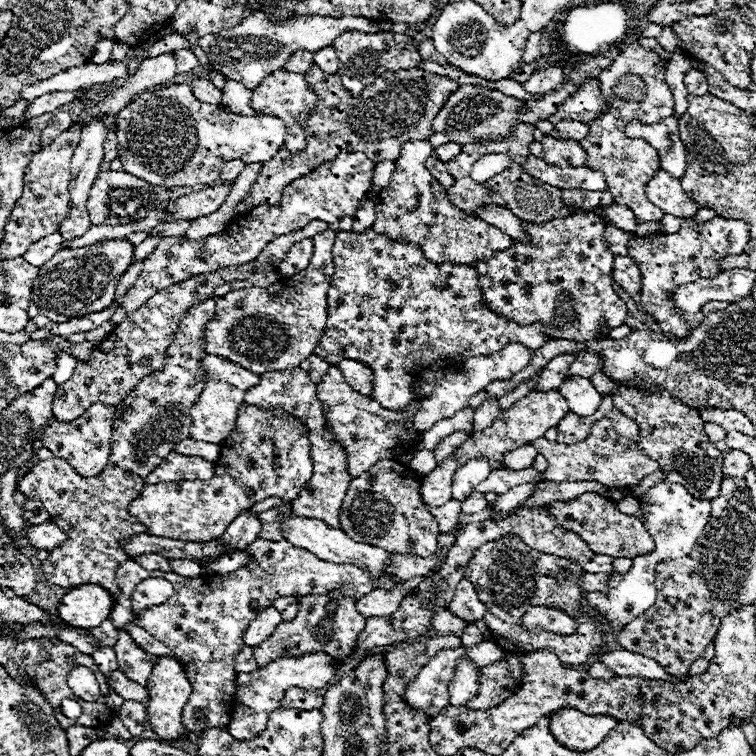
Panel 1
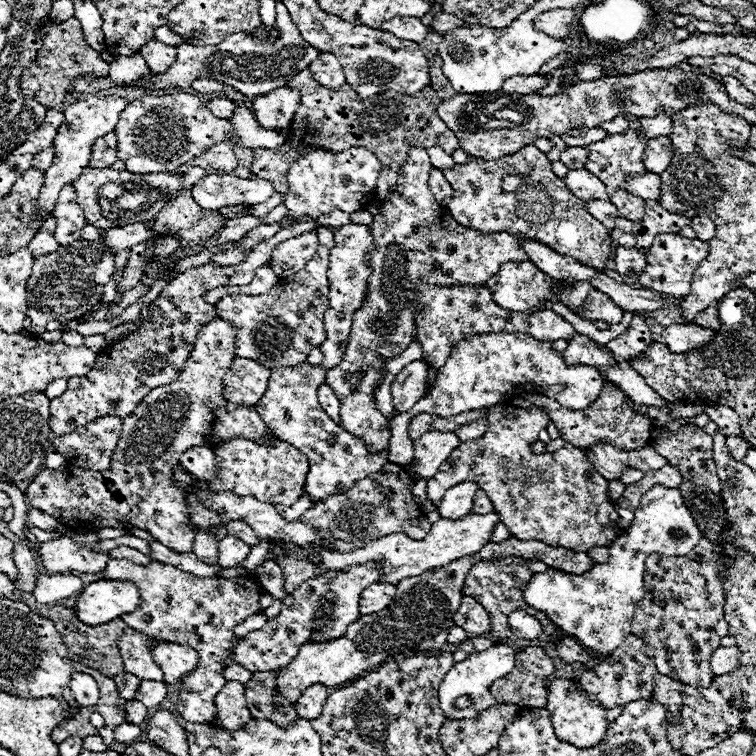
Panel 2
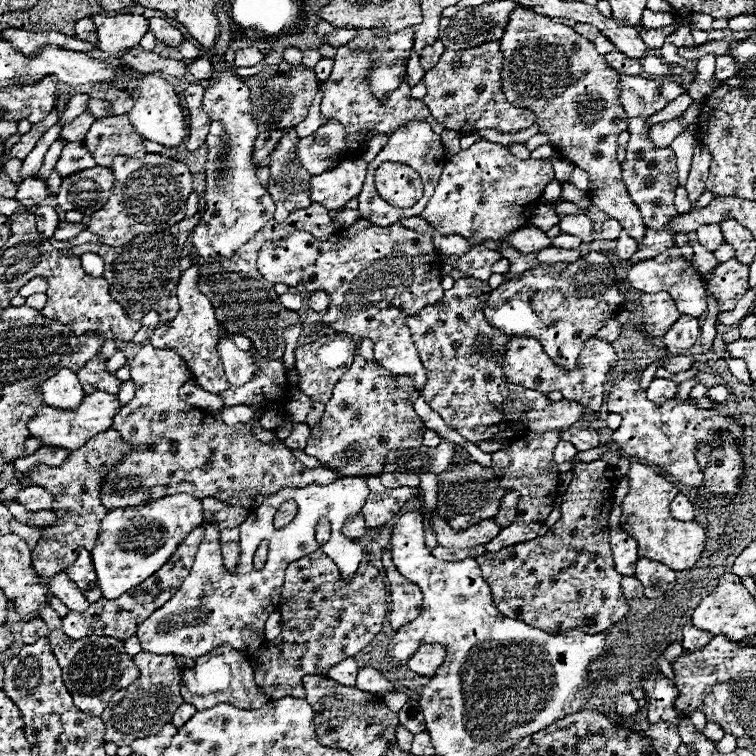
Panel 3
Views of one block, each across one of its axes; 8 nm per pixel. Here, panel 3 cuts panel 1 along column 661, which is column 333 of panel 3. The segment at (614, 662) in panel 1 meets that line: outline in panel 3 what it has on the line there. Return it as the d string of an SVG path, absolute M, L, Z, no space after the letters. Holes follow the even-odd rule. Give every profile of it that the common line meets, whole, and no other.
M346 658L342 662L338 662L336 666L332 666L326 676L344 684L344 686L354 686L356 682L356 672L358 672L358 666L356 666L356 660L354 658Z

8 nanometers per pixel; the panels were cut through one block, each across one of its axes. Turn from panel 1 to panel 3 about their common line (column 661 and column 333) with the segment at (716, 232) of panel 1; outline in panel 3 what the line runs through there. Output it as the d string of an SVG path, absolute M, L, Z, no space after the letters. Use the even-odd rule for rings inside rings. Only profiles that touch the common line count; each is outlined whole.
M362 218L348 228L334 232L330 240L314 240L308 232L294 232L278 244L264 244L258 256L258 270L268 282L284 282L299 293L328 292L330 306L322 324L328 324L338 332L370 338L376 346L376 362L396 376L410 376L418 390L424 388L426 370L406 328L406 316L410 316L410 312L420 312L422 306L442 298L444 288L440 286L440 268L440 254L430 236L418 234L402 224L380 228Z

